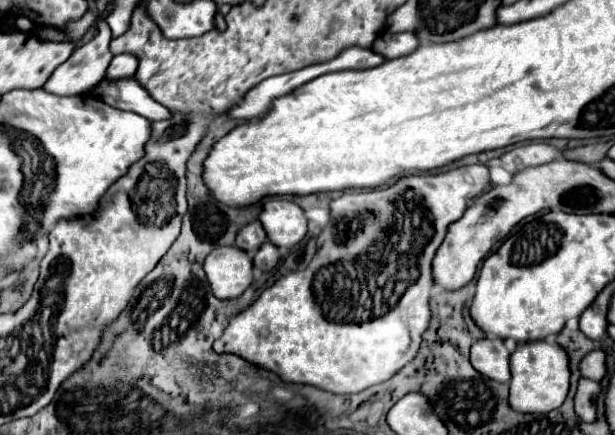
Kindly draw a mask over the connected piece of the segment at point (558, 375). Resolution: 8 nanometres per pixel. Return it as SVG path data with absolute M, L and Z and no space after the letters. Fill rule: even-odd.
M536 341L536 343L520 343L510 357L510 397L508 403L518 413L550 413L558 409L570 387L570 369L566 351L556 343Z

